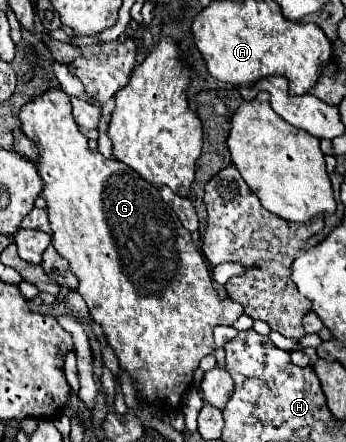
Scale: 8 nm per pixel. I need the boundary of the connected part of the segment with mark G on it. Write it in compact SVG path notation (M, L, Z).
M49 90L37 98L33 98L29 104L23 106L21 110L21 128L27 134L27 138L31 138L37 148L39 148L39 176L45 182L43 188L43 198L49 202L49 220L51 220L51 228L53 228L53 246L57 248L57 252L69 260L71 270L75 272L75 276L79 278L79 288L77 292L83 296L91 318L103 328L105 332L105 340L107 344L115 350L117 358L119 358L119 366L121 370L127 370L131 378L135 378L135 388L137 388L137 402L139 406L159 406L163 410L173 410L181 406L181 400L185 396L185 392L191 388L193 384L193 370L199 366L201 358L207 354L215 352L215 342L213 342L213 328L219 324L231 324L233 320L237 320L243 314L243 308L239 308L239 304L231 302L229 298L225 298L223 302L219 300L215 288L213 288L213 280L209 274L209 268L203 260L203 256L197 252L191 234L181 226L177 214L161 200L161 194L155 186L151 186L149 182L145 182L137 172L133 172L127 164L123 162L113 162L101 154L93 154L89 150L87 138L79 132L73 116L71 116L71 102L69 96L63 90Z

